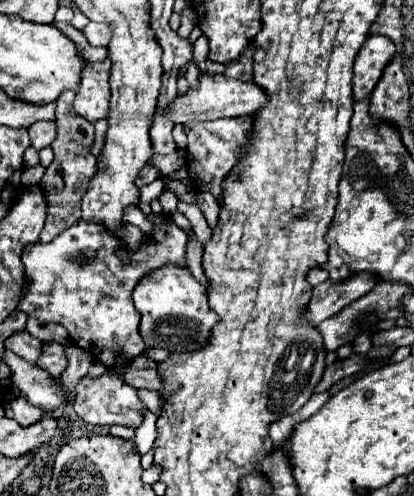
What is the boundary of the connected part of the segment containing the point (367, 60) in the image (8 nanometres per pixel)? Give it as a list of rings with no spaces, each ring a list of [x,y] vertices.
[[[375,34],[365,40],[361,46],[355,66],[353,66],[353,96],[361,100],[373,92],[377,86],[385,66],[391,62],[395,54],[395,46],[387,36]]]

